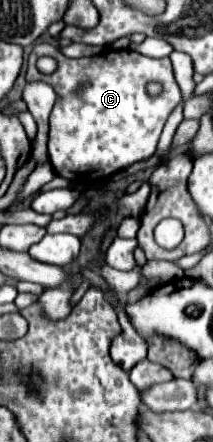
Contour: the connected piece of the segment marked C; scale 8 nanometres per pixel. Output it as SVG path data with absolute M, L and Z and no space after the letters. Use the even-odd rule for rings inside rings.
M41 43L35 45L29 55L26 81L45 81L53 85L61 97L49 119L49 161L55 171L69 181L105 179L137 161L149 159L157 149L169 113L181 101L181 89L173 77L171 59L151 59L131 49L69 59L61 55L57 47ZM43 55L57 59L59 67L53 75L43 75L38 71L37 59ZM149 81L163 83L165 89L159 97L147 95L145 85ZM79 85L87 87L77 97L75 89Z

